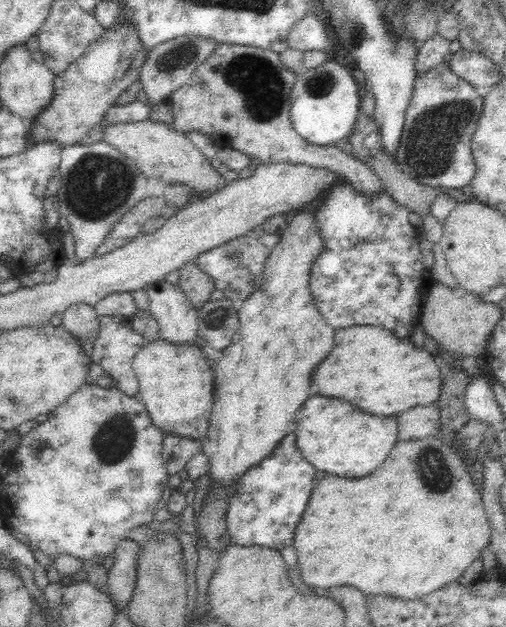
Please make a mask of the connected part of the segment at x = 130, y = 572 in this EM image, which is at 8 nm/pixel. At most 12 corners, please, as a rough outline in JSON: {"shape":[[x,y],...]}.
{"shape":[[124,539],[108,570],[108,593],[118,611],[132,599],[143,547]]}

